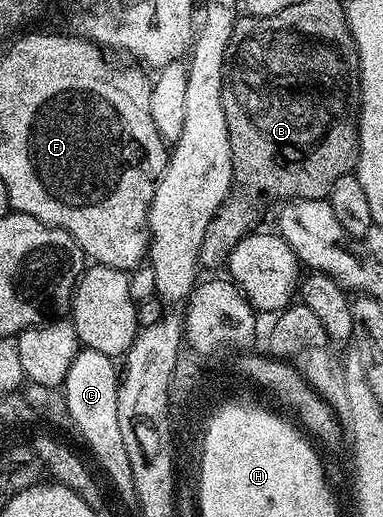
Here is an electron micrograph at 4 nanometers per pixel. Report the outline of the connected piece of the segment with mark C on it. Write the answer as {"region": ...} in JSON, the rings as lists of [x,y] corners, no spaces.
{"region":[[[80,349],[79,355],[69,364],[67,378],[61,387],[67,396],[67,407],[75,421],[78,437],[87,441],[99,466],[111,477],[111,482],[128,500],[134,499],[136,487],[129,468],[129,456],[125,456],[125,440],[121,440],[121,424],[117,424],[117,396],[119,378],[112,355],[96,350]]]}

